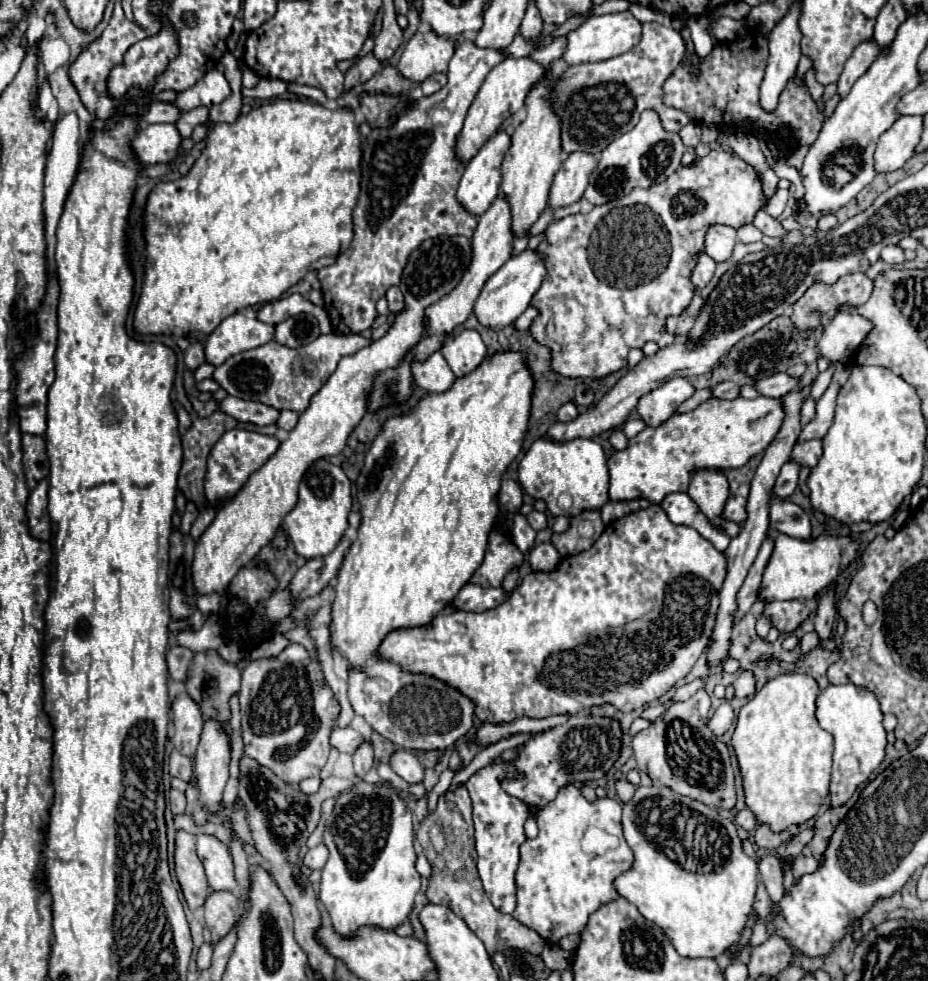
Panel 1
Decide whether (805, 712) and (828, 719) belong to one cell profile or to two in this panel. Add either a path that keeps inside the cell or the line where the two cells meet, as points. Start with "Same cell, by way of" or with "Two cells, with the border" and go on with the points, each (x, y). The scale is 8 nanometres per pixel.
Two cells, with the border (820, 690), (816, 700), (815, 717), (819, 722), (819, 727), (828, 731), (834, 739), (832, 777), (828, 799)

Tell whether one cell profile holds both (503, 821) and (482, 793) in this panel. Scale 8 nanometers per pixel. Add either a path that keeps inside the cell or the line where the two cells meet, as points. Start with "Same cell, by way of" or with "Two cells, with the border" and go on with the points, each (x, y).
Same cell, by way of (502, 818), (492, 805)

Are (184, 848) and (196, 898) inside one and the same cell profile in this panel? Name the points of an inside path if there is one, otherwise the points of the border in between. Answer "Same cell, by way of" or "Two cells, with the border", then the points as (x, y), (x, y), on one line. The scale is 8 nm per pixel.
Same cell, by way of (190, 897)

